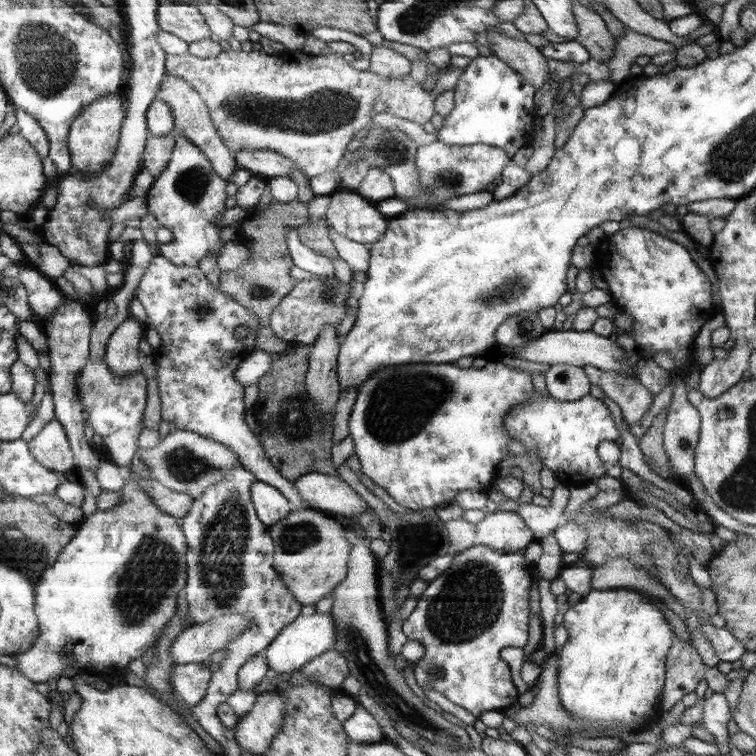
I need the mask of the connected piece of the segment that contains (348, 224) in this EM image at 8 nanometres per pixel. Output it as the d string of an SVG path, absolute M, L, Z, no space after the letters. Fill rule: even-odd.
M350 189L334 190L329 197L331 203L328 204L328 210L324 218L336 232L360 244L368 244L368 242L374 244L382 238L387 229L389 218L380 214L373 202Z

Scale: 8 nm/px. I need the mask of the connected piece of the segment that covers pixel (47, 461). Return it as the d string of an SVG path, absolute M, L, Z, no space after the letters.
M58 420L48 422L28 446L32 456L44 468L62 475L74 475L77 470L75 458L70 448L68 437Z

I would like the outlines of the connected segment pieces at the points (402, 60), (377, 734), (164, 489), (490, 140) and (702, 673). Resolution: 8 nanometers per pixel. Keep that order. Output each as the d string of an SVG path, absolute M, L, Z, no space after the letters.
M376 45L370 58L369 69L386 80L404 78L411 72L411 61L392 48Z
M362 706L343 722L345 733L351 742L355 743L380 743L385 738L384 729L376 717Z
M141 478L139 483L142 484L142 488L153 497L153 501L164 512L178 518L186 516L188 512L190 512L193 502L195 501L194 497L178 491L173 491L160 481L154 479L143 480L143 478Z
M491 54L489 56L479 55L471 59L453 91L455 94L454 108L445 116L444 124L437 130L438 141L454 146L488 144L505 149L510 157L514 156L523 146L530 145L537 117L534 104L536 88L530 85L530 82L526 82L520 73L501 58Z
M676 638L668 654L665 690L660 701L661 710L670 710L685 694L694 691L703 678L714 693L724 692L731 683L727 675L720 673L717 667L706 666L695 647Z

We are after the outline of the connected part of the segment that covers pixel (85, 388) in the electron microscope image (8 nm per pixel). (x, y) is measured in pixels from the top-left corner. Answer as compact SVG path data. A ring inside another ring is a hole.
M104 358L100 361L86 361L77 380L85 422L104 438L108 460L123 469L136 460L136 440L140 440L142 416L146 408L146 378L135 372L130 376L118 376L109 368Z

